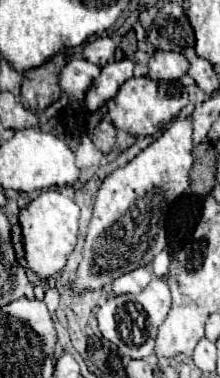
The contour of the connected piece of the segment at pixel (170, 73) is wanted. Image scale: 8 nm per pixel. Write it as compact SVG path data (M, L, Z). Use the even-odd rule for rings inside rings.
M156 51L148 61L148 69L148 75L156 81L174 81L188 71L188 61L182 53Z

